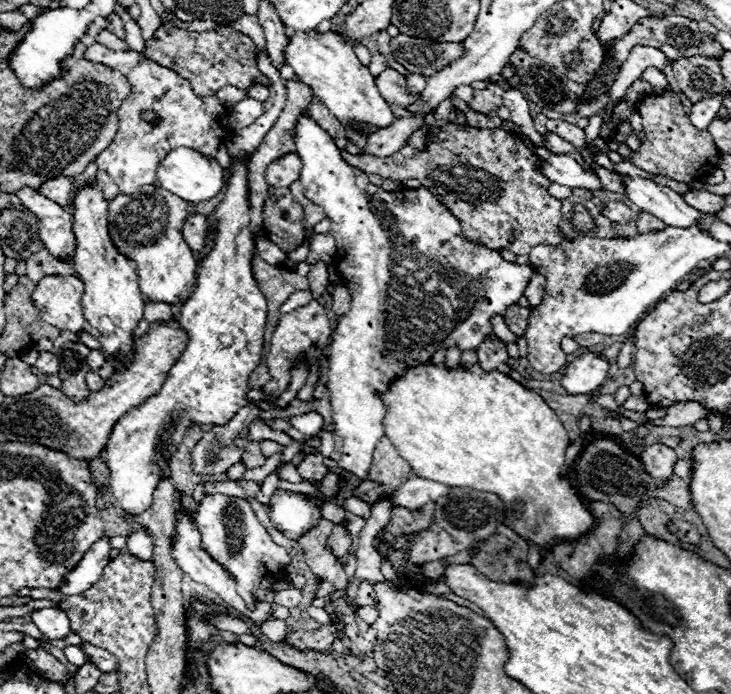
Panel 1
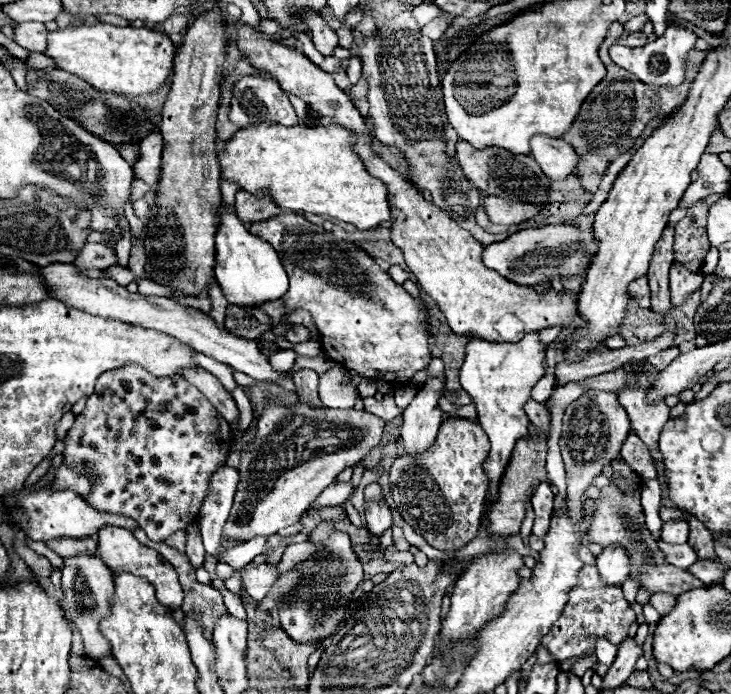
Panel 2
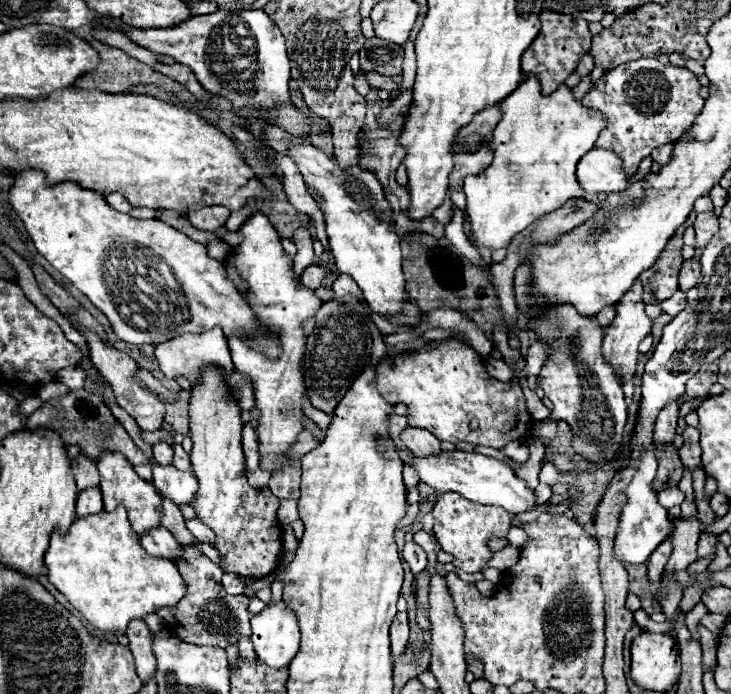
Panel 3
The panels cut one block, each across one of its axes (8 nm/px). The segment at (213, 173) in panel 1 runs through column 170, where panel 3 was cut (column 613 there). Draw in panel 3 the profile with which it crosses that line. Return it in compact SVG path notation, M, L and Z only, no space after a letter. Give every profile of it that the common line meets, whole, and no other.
M592 148L578 162L578 182L586 194L624 192L630 186L630 174L622 166L622 158L604 148Z

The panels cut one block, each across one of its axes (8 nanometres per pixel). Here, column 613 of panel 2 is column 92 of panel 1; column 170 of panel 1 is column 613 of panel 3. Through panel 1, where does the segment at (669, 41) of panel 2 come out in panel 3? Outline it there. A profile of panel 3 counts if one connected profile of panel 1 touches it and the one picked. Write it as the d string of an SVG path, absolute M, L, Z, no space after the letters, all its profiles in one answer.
M640 58L616 66L582 98L586 108L598 110L606 118L606 128L600 132L596 146L616 150L624 160L626 172L636 174L638 164L654 148L674 144L694 124L706 102L700 96L700 86L700 80L690 70L672 64L664 66L656 58Z

